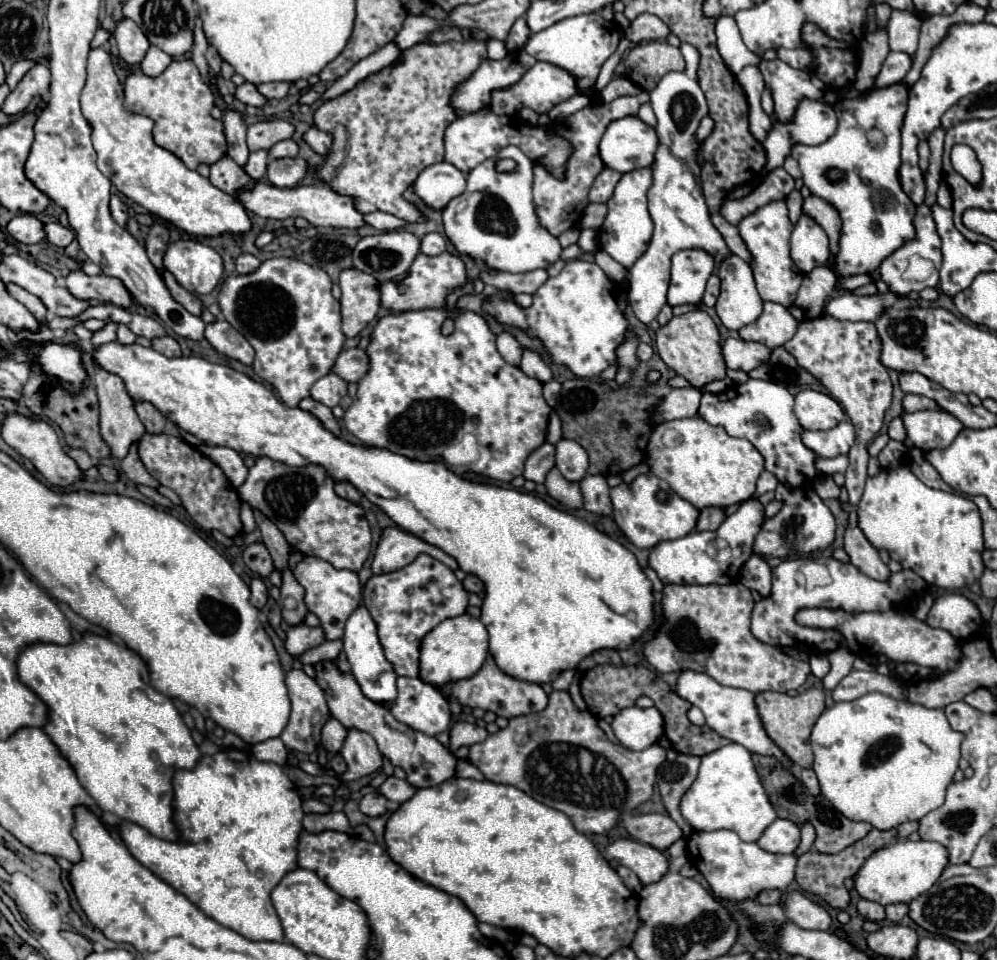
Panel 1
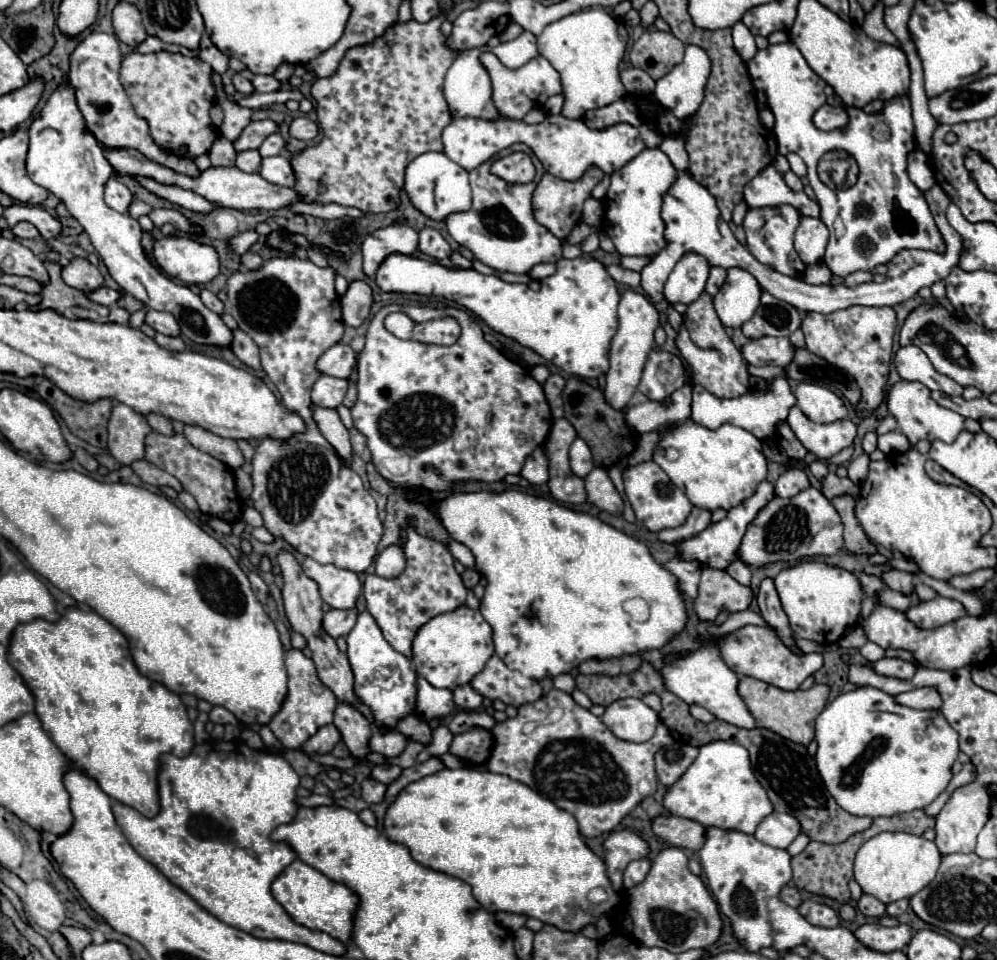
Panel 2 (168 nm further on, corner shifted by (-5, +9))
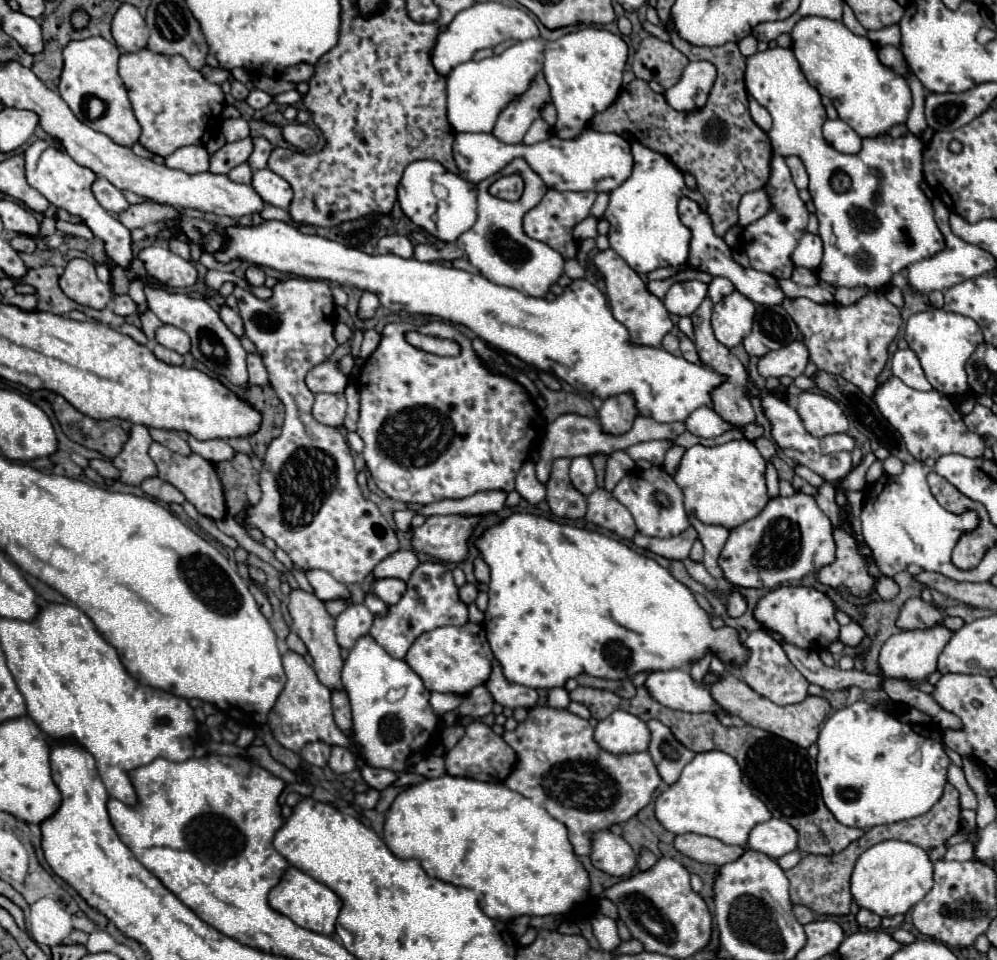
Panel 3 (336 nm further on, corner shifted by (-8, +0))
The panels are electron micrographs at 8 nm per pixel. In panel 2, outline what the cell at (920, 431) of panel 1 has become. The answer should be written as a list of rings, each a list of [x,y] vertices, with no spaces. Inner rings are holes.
[[[901,380],[897,382],[889,396],[887,396],[887,408],[889,412],[897,418],[897,424],[899,424],[899,430],[909,438],[909,442],[915,446],[919,440],[943,440],[943,442],[953,442],[957,438],[959,432],[963,430],[971,430],[971,432],[979,432],[981,426],[977,420],[973,418],[965,418],[953,410],[947,410],[943,406],[939,406],[931,394],[929,394],[929,388],[925,388],[923,384],[919,382],[907,382],[907,380]]]

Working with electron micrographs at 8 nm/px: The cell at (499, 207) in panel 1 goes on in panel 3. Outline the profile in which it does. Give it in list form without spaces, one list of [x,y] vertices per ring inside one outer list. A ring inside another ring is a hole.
[[[514,159],[500,173],[496,173],[496,175],[492,175],[492,177],[478,183],[478,221],[474,223],[472,229],[462,233],[460,239],[456,241],[456,245],[468,255],[468,261],[488,281],[492,281],[496,285],[512,287],[512,289],[528,295],[528,297],[546,297],[550,287],[564,273],[562,255],[558,255],[558,251],[554,251],[546,243],[538,243],[538,241],[530,239],[522,231],[522,219],[524,219],[526,211],[536,207],[542,201],[546,191],[548,191],[546,185],[528,167],[528,163],[524,159]],[[506,175],[520,175],[522,181],[524,181],[524,193],[518,201],[502,201],[502,199],[496,199],[488,193],[488,187],[496,179],[506,177]]]

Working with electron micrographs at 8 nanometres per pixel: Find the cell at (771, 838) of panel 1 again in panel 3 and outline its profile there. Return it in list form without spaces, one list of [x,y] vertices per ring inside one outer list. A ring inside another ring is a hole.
[[[768,819],[764,823],[758,823],[748,837],[748,847],[754,851],[760,851],[768,855],[770,859],[778,859],[790,851],[794,851],[798,845],[798,835],[794,827],[790,827],[782,819]]]

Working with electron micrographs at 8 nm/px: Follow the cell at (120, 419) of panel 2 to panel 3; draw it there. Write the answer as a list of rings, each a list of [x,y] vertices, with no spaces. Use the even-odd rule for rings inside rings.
[[[132,425],[130,439],[122,453],[112,461],[114,467],[120,471],[120,481],[126,485],[140,485],[148,477],[156,477],[156,465],[148,455],[152,439],[148,427]]]

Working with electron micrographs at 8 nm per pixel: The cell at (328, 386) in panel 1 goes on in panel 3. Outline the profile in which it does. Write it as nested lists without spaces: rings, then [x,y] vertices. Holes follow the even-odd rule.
[[[318,393],[314,407],[312,407],[312,415],[316,421],[324,423],[324,425],[332,425],[332,427],[340,427],[346,415],[346,399],[344,393],[332,395],[332,393]]]

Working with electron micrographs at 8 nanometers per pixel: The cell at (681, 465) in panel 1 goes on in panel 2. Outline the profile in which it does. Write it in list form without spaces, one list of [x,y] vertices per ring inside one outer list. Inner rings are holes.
[[[693,420],[683,424],[665,424],[659,428],[659,444],[653,460],[669,474],[669,478],[683,488],[693,506],[717,510],[733,508],[745,498],[749,498],[757,484],[767,476],[767,458],[763,454],[763,444],[751,432],[737,428],[733,424],[723,424],[715,430],[705,428]],[[675,448],[679,452],[677,460],[667,460],[665,450]]]

